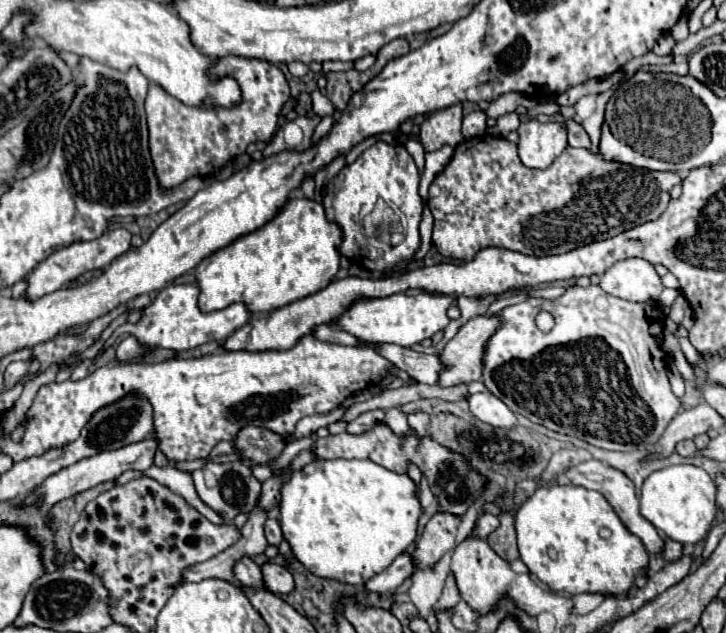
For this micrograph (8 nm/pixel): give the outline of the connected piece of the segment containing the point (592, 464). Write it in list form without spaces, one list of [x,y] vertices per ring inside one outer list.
[[[587,460],[587,462],[581,462],[581,464],[573,466],[573,468],[569,468],[569,472],[565,472],[565,478],[567,478],[569,484],[601,492],[607,498],[607,502],[613,506],[613,510],[617,512],[617,516],[621,518],[621,522],[629,528],[629,532],[633,532],[635,536],[641,538],[641,542],[645,544],[645,548],[649,552],[661,552],[663,550],[661,536],[657,534],[655,526],[641,516],[641,512],[639,512],[639,500],[635,496],[635,486],[633,486],[633,482],[623,472],[619,472],[619,470],[611,468],[611,466],[601,464],[599,460]]]

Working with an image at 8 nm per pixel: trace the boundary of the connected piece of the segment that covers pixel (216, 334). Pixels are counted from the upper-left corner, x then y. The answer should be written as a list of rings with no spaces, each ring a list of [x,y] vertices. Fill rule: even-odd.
[[[169,284],[163,290],[159,290],[157,298],[143,310],[143,316],[137,324],[125,324],[119,328],[119,332],[135,336],[141,344],[153,346],[153,348],[173,348],[177,352],[197,348],[205,342],[219,342],[225,340],[229,334],[233,334],[237,328],[245,326],[251,318],[251,312],[245,308],[245,304],[231,304],[229,308],[217,310],[217,312],[201,312],[197,306],[199,300],[199,288],[197,284]]]

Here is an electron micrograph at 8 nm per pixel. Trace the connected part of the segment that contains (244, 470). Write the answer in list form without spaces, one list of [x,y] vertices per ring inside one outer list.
[[[207,462],[203,468],[193,472],[193,482],[199,498],[217,514],[221,514],[223,520],[227,522],[233,520],[239,512],[251,512],[259,502],[261,494],[261,482],[251,474],[251,468],[245,466],[243,462],[227,462],[227,464]]]

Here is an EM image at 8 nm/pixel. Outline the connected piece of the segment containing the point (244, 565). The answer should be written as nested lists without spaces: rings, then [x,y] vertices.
[[[243,556],[241,560],[237,560],[237,564],[233,566],[233,574],[241,586],[249,586],[249,588],[263,586],[261,568],[249,556]]]

